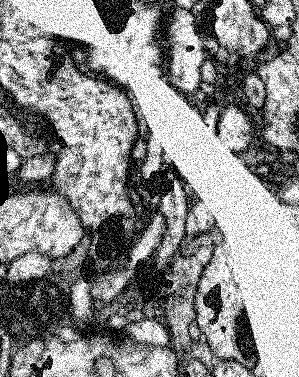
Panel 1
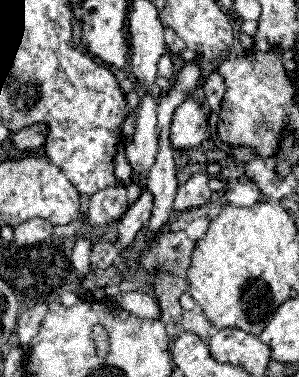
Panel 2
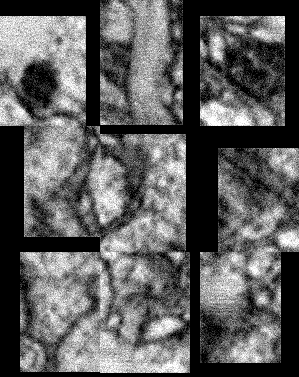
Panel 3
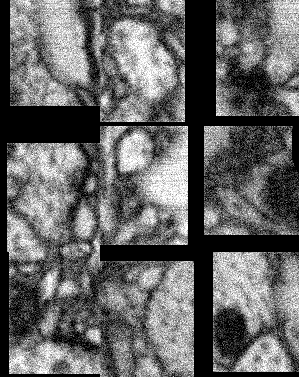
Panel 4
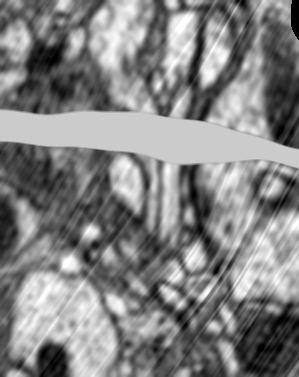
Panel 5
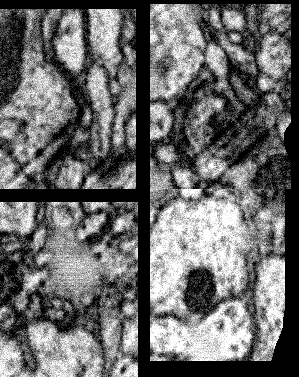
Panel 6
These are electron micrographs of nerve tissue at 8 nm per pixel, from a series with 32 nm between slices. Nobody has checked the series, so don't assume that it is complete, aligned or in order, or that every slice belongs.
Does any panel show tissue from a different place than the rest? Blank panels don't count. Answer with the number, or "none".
none

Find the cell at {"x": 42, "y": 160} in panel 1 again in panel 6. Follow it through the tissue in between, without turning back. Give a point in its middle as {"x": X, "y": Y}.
{"x": 6, "y": 131}

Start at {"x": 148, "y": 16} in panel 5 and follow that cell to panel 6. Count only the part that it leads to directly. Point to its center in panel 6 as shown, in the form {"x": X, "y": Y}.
{"x": 175, "y": 46}

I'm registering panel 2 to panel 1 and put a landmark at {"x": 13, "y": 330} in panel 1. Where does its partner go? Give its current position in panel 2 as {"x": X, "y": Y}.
{"x": 20, "y": 290}

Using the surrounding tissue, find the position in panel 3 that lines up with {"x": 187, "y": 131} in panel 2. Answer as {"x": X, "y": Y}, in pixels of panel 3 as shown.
{"x": 117, "y": 30}

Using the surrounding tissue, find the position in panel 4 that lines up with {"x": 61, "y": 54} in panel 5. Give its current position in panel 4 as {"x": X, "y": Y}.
{"x": 233, "y": 79}

